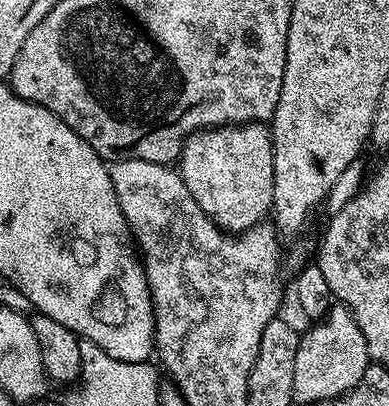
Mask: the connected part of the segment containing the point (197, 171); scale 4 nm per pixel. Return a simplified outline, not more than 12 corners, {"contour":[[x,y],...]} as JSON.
{"contour":[[264,122],[196,130],[179,173],[220,230],[273,208]]}

